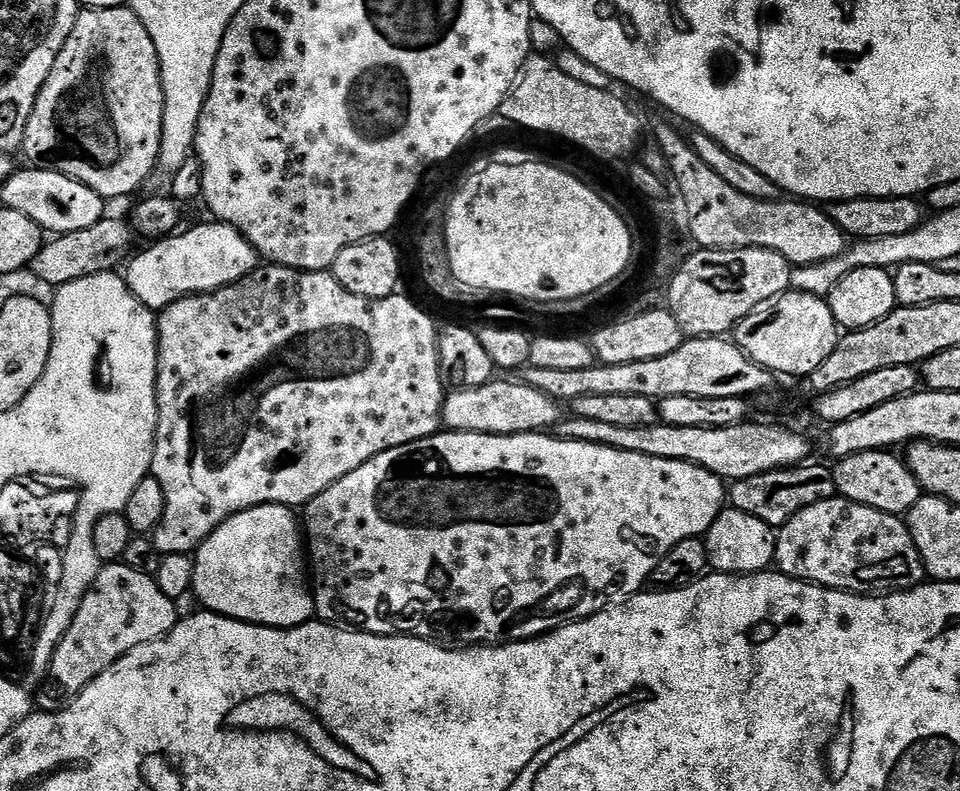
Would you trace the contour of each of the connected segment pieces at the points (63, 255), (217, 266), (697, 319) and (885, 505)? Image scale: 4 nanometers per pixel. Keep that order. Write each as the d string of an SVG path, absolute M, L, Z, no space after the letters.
M105 218L94 222L94 226L86 226L86 230L53 235L32 259L30 272L33 272L42 283L52 284L51 286L110 272L119 269L118 266L127 258L128 251L130 256L133 251L132 240L134 241L134 232L127 219Z
M211 223L200 224L197 228L186 229L187 227L185 227L179 234L155 241L151 246L148 246L145 252L138 253L139 251L137 251L135 253L135 256L137 255L136 272L125 271L123 277L133 294L147 308L159 310L187 296L197 296L203 292L213 292L219 288L225 288L228 284L238 282L243 276L248 276L257 268L258 253L244 235L228 224Z
M700 248L693 251L684 265L674 274L667 285L666 307L674 314L678 326L682 326L685 337L727 337L739 320L744 320L761 305L766 305L791 289L790 274L793 265L782 254L765 248Z
M877 450L837 459L832 468L837 493L845 500L870 506L879 512L888 512L891 516L907 514L914 502L920 500L922 489L907 463L895 455L897 453L892 450Z

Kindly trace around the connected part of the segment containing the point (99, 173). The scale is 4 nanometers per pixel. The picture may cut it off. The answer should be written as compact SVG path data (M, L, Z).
M131 7L123 8L90 8L81 11L74 22L74 30L70 30L70 38L66 38L66 46L58 54L38 98L34 102L34 110L26 122L26 134L22 152L28 155L27 163L32 166L50 168L53 172L61 172L94 190L105 201L112 202L119 196L128 196L136 192L148 180L148 175L155 170L160 160L160 143L162 142L162 114L164 113L164 91L160 81L160 63L158 50L154 50L154 42L150 34L146 34L146 26L132 12Z

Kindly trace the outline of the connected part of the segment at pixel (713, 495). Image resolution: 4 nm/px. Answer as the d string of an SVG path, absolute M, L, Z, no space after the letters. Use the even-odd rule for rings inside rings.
M441 430L435 436L431 436L425 440L415 440L406 446L398 446L394 450L386 450L382 454L370 458L370 462L358 466L358 470L346 474L346 478L334 482L326 490L322 490L322 494L318 494L309 504L303 505L302 532L306 537L306 556L310 561L310 576L314 581L316 616L321 621L343 622L353 629L361 632L373 632L379 636L393 635L395 629L397 633L417 636L423 640L433 641L441 646L470 648L473 646L495 646L513 640L532 640L536 636L544 635L545 632L551 632L552 629L560 627L561 624L574 620L584 620L587 616L593 616L595 612L601 612L602 609L609 607L610 599L608 600L608 595L616 596L619 592L622 594L621 597L624 598L636 595L637 592L641 591L649 583L654 566L658 566L658 562L671 548L678 546L678 542L682 542L683 540L694 540L703 537L714 522L714 518L718 518L718 514L724 511L725 507L725 481L710 470L706 470L702 466L691 464L690 462L671 460L670 458L650 458L646 454L634 454L626 450L614 450L610 446L591 444L590 442L561 440L555 434L545 434L544 432L523 432L522 434L514 434L513 436L491 436L490 434L482 434L481 432Z

